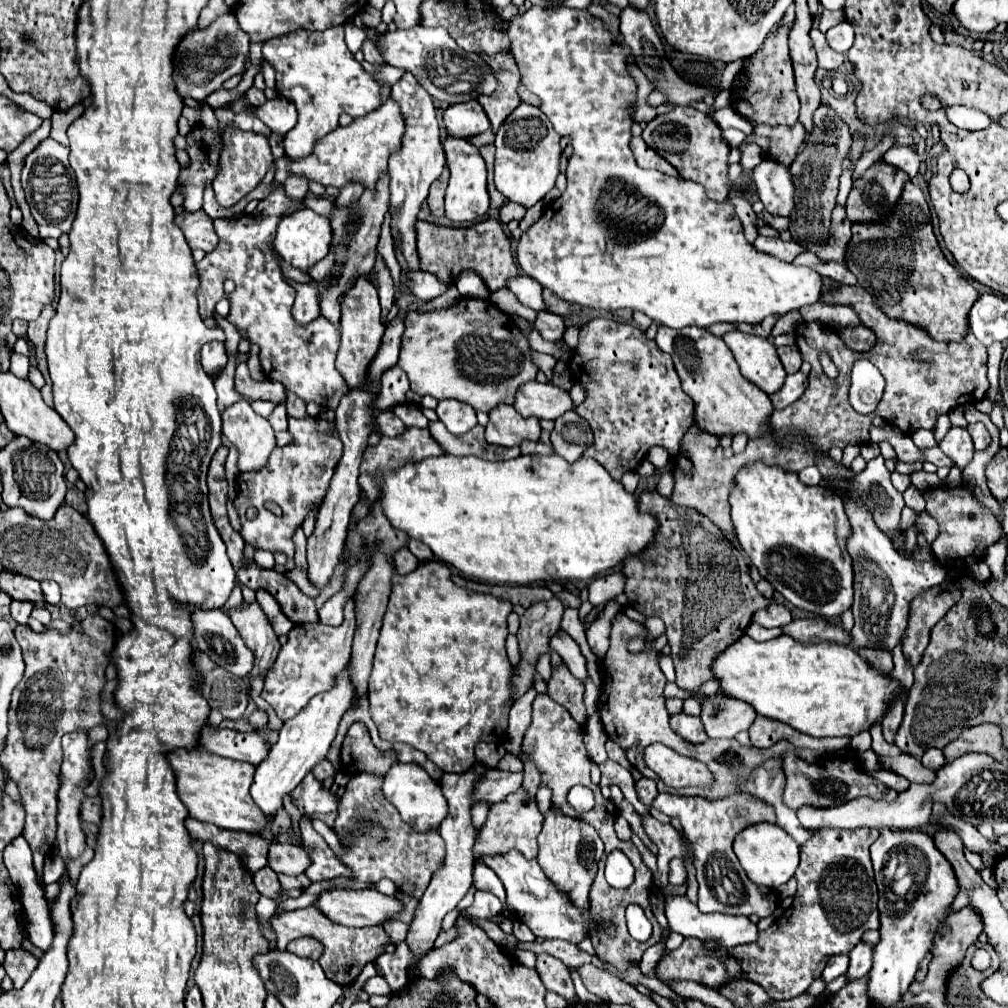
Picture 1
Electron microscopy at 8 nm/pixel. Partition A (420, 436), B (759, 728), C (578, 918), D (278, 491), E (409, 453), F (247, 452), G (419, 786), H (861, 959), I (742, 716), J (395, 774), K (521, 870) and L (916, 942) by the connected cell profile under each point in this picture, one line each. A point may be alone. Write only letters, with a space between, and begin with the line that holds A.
A E
B
C K
D
F
G J
H
I
L

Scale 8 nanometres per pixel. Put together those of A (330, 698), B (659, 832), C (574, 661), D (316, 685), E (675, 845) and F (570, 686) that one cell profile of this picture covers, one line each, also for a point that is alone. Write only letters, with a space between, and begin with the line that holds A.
A
B E
C
D
F

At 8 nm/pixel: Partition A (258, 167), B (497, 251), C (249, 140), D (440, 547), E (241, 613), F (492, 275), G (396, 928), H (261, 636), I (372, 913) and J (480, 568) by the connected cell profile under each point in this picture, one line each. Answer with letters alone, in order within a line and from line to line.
A C
B F
D J
E H
G
I

